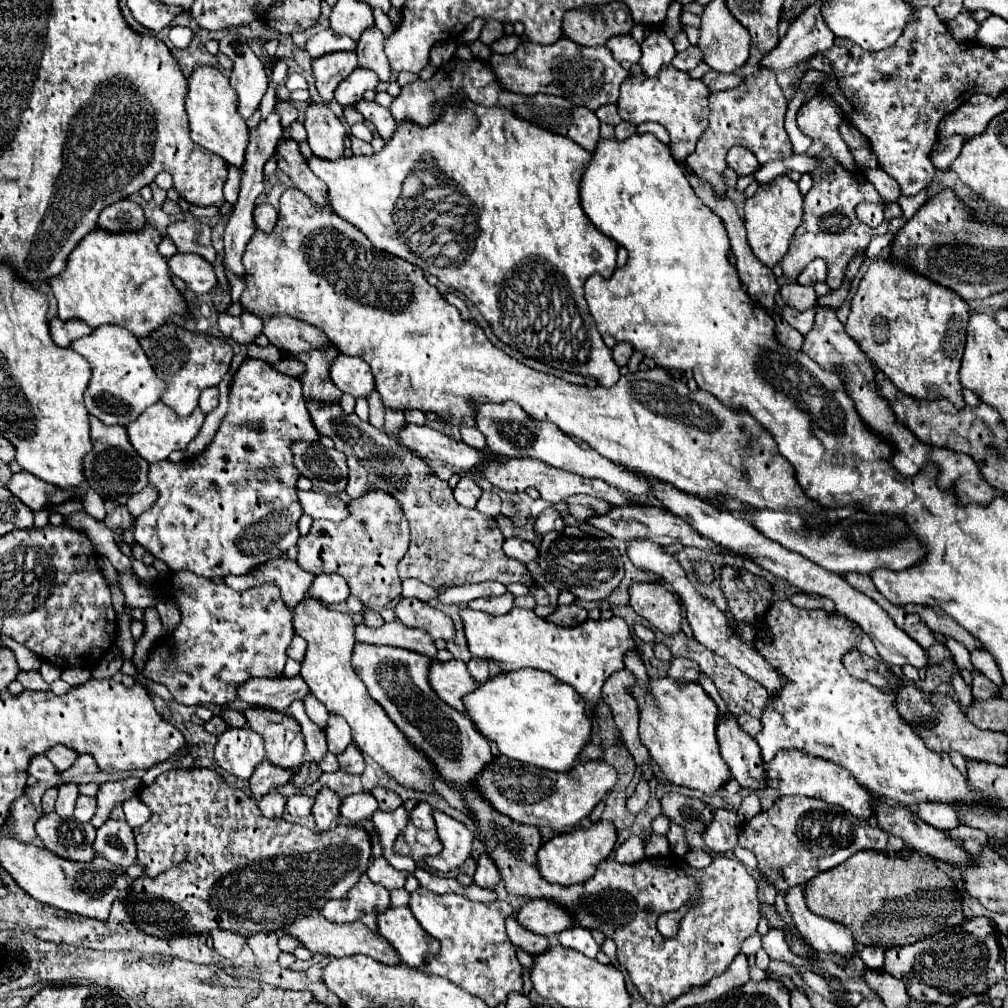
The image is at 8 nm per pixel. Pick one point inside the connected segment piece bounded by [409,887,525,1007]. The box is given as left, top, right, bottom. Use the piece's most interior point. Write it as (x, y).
(476, 953)

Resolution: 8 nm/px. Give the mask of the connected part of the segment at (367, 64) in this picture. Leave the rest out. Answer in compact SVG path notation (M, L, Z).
M373 27L373 31L365 31L365 35L361 35L355 49L359 55L359 67L375 71L379 83L387 83L391 79L391 67L383 51L383 45L385 45L383 33L377 27Z

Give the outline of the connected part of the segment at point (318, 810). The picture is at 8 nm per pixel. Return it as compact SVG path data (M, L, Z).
M331 789L319 791L319 795L315 797L315 805L313 805L313 817L315 817L317 829L327 831L335 823L337 813L339 813L339 805L341 805L341 801Z

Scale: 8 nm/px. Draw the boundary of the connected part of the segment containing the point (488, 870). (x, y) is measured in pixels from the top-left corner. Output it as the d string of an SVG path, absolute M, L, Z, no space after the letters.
M485 853L479 855L479 865L477 865L477 871L475 871L473 879L475 879L475 885L477 885L477 887L491 889L491 891L493 891L493 889L497 887L497 883L501 881L501 875L499 875L495 863L493 863Z

